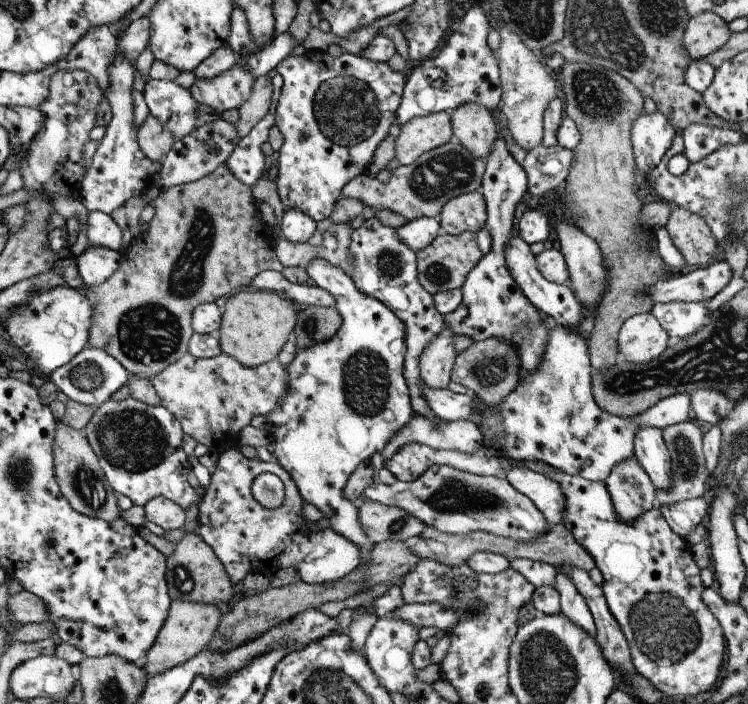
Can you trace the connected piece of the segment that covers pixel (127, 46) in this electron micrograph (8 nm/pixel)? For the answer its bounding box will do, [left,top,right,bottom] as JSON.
[117,14,151,62]

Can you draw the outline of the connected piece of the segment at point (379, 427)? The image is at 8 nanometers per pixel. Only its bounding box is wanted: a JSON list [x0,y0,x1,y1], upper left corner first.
[266,258,415,564]

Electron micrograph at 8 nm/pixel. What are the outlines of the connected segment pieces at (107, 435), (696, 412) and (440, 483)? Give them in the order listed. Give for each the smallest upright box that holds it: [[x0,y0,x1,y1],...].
[[82,396,202,512],[691,389,732,425],[363,465,550,543]]

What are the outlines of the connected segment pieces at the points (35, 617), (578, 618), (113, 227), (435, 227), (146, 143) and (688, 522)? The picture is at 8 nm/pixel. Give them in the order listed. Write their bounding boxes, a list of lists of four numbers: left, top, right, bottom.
[[7,591,48,624],[553,569,596,638],[87,211,123,249],[396,217,443,252],[137,113,176,163],[659,496,710,540]]

